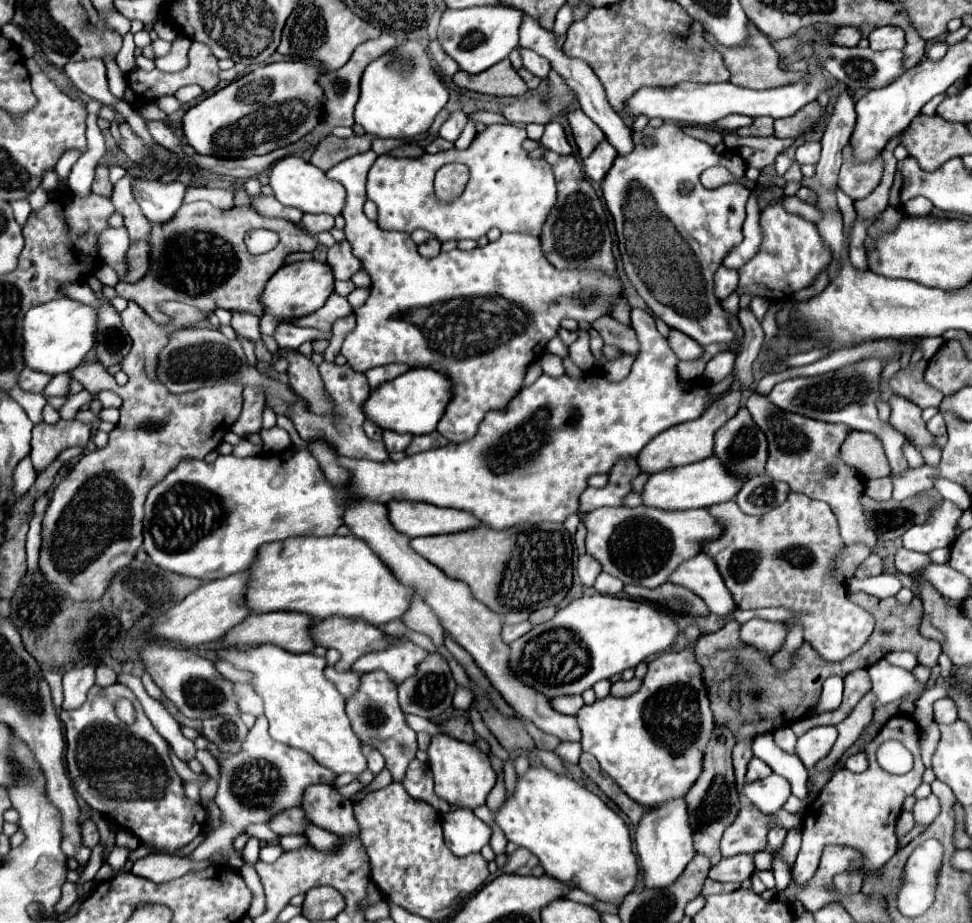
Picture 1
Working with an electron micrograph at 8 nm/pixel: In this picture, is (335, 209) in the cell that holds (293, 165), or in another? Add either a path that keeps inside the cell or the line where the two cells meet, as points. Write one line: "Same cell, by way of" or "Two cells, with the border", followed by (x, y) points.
Same cell, by way of (311, 190)

